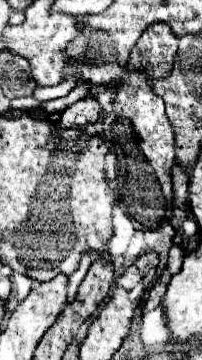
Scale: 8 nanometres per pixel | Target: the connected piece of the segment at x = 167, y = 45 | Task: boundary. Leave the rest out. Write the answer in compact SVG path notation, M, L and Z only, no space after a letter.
M156 21L154 25L148 25L148 29L138 39L128 61L128 69L144 69L150 81L166 77L172 73L176 51L178 37L174 37L166 23Z

